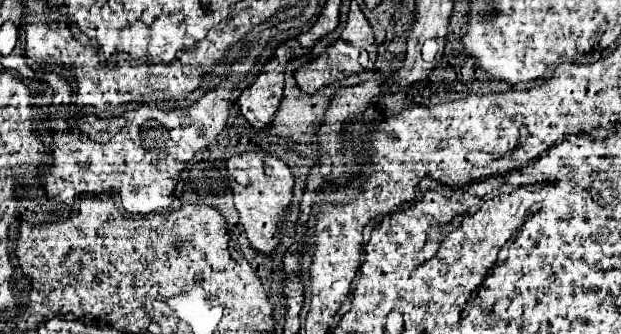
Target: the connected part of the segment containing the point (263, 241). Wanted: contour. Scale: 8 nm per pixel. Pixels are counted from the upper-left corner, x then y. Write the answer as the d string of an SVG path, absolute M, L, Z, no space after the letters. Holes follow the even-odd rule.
M262 150L242 152L240 156L232 156L226 160L226 168L228 168L228 178L230 178L230 188L234 194L234 204L240 214L240 224L244 226L252 248L256 248L262 254L270 254L278 244L276 224L284 218L284 210L288 208L290 196L292 196L294 176L290 168L278 156L272 156ZM234 170L244 170L250 176L250 184L248 186L238 184L232 176Z

